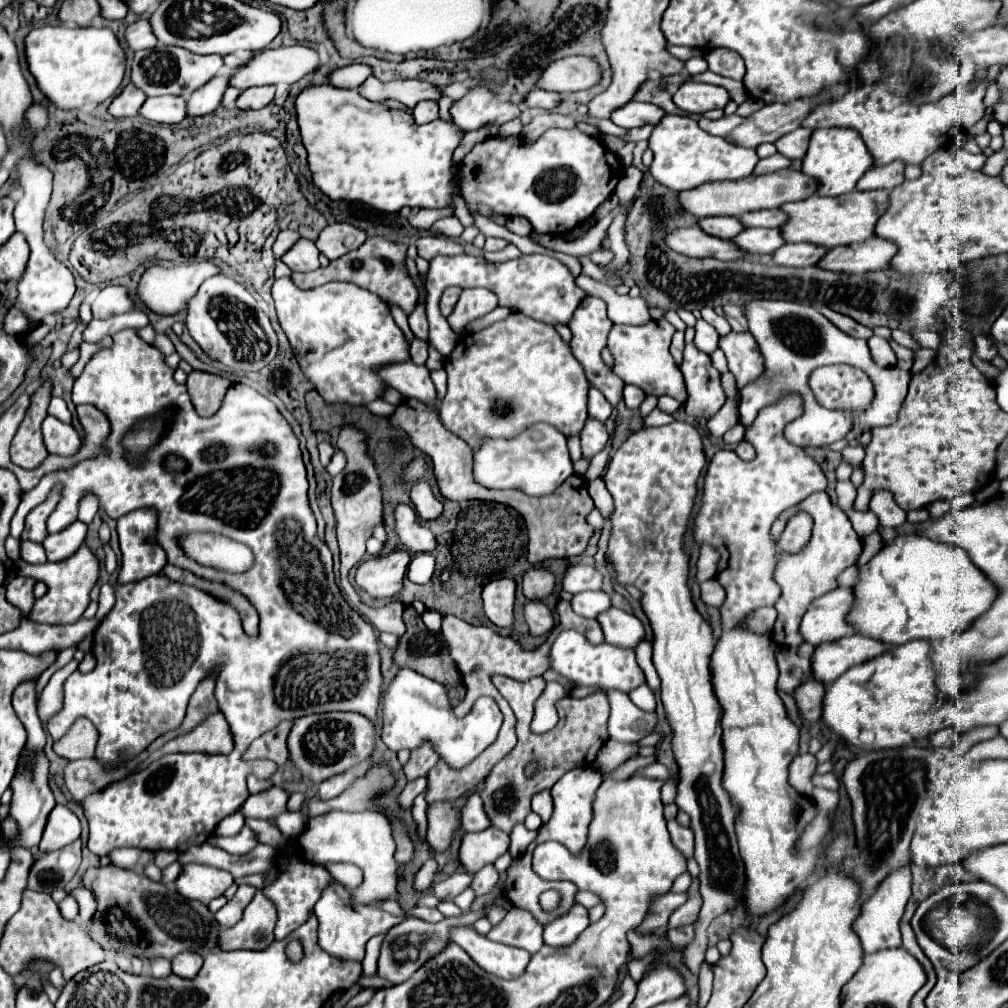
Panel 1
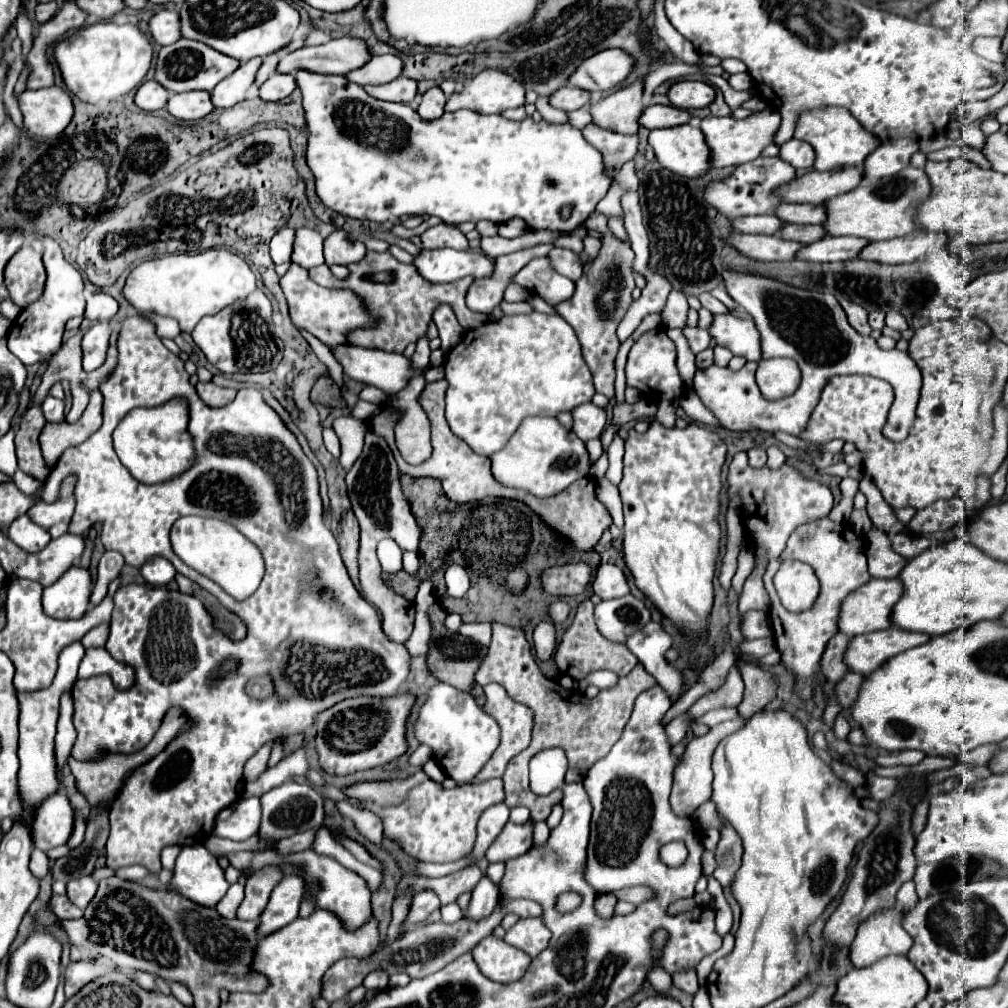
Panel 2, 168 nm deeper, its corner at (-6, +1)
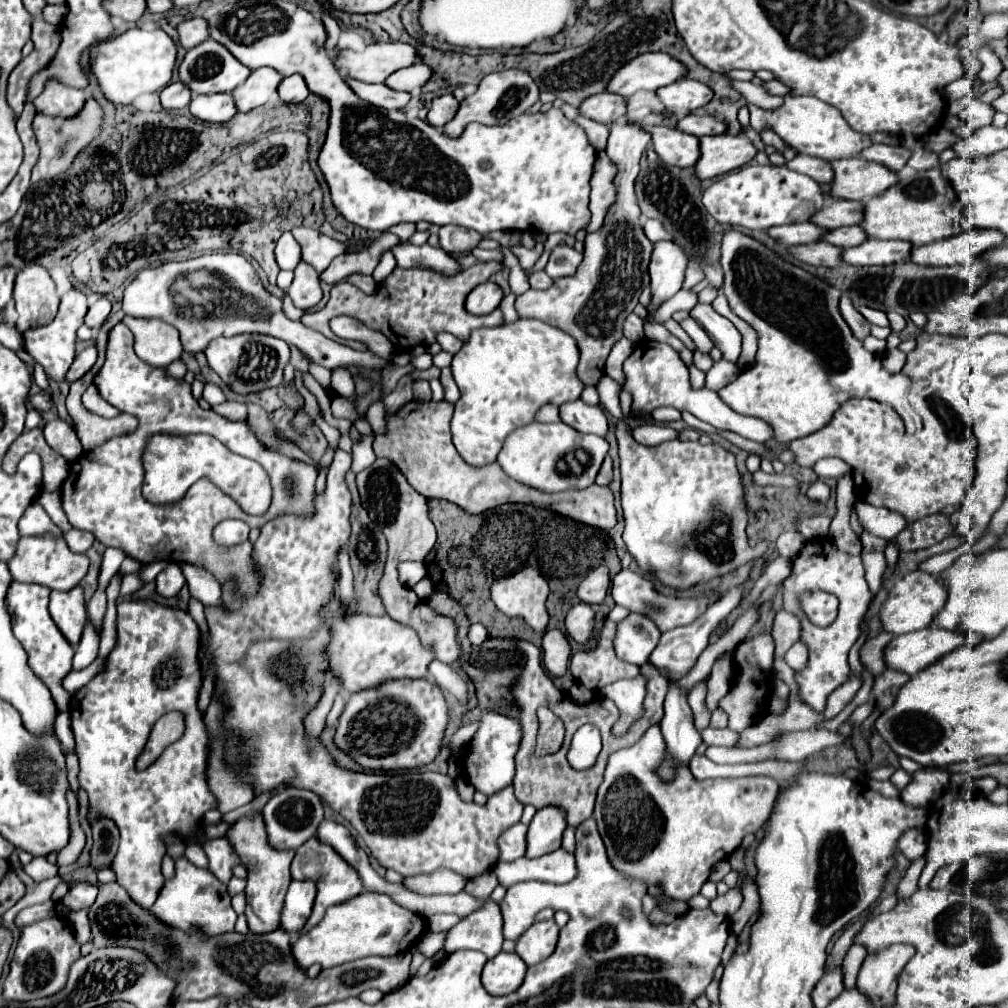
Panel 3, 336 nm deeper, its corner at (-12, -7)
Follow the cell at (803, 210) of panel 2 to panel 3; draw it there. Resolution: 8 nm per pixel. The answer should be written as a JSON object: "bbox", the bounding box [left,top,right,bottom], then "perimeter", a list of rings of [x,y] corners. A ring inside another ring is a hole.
{"bbox":[812,200,864,230],"perimeter":[[[834,200],[820,212],[816,212],[816,216],[812,218],[814,224],[828,230],[860,224],[862,220],[864,220],[864,202],[850,202],[850,200]]]}

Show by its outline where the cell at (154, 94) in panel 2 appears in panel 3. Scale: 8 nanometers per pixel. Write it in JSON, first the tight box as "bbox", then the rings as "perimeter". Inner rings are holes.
{"bbox":[160,82,192,110],"perimeter":[[[176,82],[176,84],[170,84],[170,86],[166,86],[162,90],[160,100],[162,100],[162,106],[166,110],[182,110],[182,108],[186,108],[190,104],[192,92],[190,92],[190,88],[186,84]]]}

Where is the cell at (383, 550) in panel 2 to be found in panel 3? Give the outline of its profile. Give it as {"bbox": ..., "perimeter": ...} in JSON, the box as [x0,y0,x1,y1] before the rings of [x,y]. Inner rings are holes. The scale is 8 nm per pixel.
{"bbox":[400,562,426,588],"perimeter":[[[402,562],[400,564],[400,582],[412,588],[420,578],[426,576],[426,568],[422,562]]]}

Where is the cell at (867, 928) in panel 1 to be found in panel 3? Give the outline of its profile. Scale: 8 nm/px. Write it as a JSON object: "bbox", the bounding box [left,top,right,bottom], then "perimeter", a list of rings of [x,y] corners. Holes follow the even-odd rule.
{"bbox":[858,944,912,1006],"perimeter":[[[896,944],[884,952],[876,952],[876,956],[866,956],[858,974],[858,990],[866,992],[876,1006],[892,1006],[896,1000],[898,974],[912,954],[912,946]]]}

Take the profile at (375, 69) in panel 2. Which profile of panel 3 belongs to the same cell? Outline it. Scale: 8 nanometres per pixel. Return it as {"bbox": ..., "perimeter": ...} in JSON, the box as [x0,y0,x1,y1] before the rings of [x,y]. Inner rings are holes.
{"bbox":[386,64,432,92],"perimeter":[[[414,64],[410,68],[402,68],[386,78],[386,86],[394,90],[412,92],[414,88],[422,88],[432,78],[432,68],[428,64]]]}

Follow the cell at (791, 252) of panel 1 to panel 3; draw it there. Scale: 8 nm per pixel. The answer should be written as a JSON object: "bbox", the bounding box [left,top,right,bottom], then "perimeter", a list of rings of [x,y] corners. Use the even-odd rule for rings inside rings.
{"bbox":[844,240,912,266],"perimeter":[[[868,240],[856,248],[844,252],[844,262],[854,266],[880,266],[908,260],[912,244],[898,240]]]}

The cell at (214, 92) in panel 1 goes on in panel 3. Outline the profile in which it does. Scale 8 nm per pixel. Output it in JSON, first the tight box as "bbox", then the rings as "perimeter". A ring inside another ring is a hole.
{"bbox":[232,68,282,112],"perimeter":[[[256,68],[252,70],[250,78],[232,92],[236,106],[240,112],[248,112],[252,108],[258,108],[266,102],[270,102],[276,96],[278,84],[282,82],[282,74],[274,68]]]}

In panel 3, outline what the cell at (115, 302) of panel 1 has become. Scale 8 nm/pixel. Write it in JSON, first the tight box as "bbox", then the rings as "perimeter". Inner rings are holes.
{"bbox":[86,298,110,328],"perimeter":[[[98,298],[98,300],[94,300],[90,306],[88,306],[88,314],[86,314],[86,324],[90,326],[90,328],[100,328],[102,324],[104,324],[104,320],[108,318],[108,314],[110,314],[110,302],[108,302],[108,298]]]}

